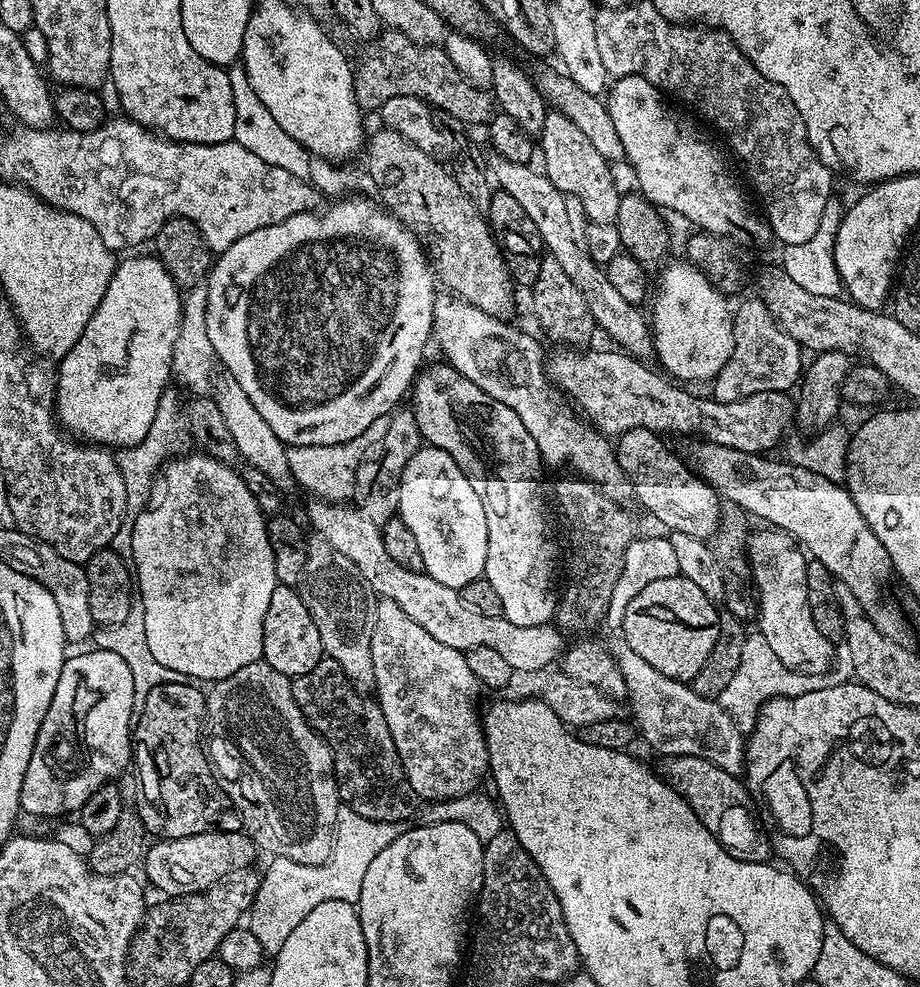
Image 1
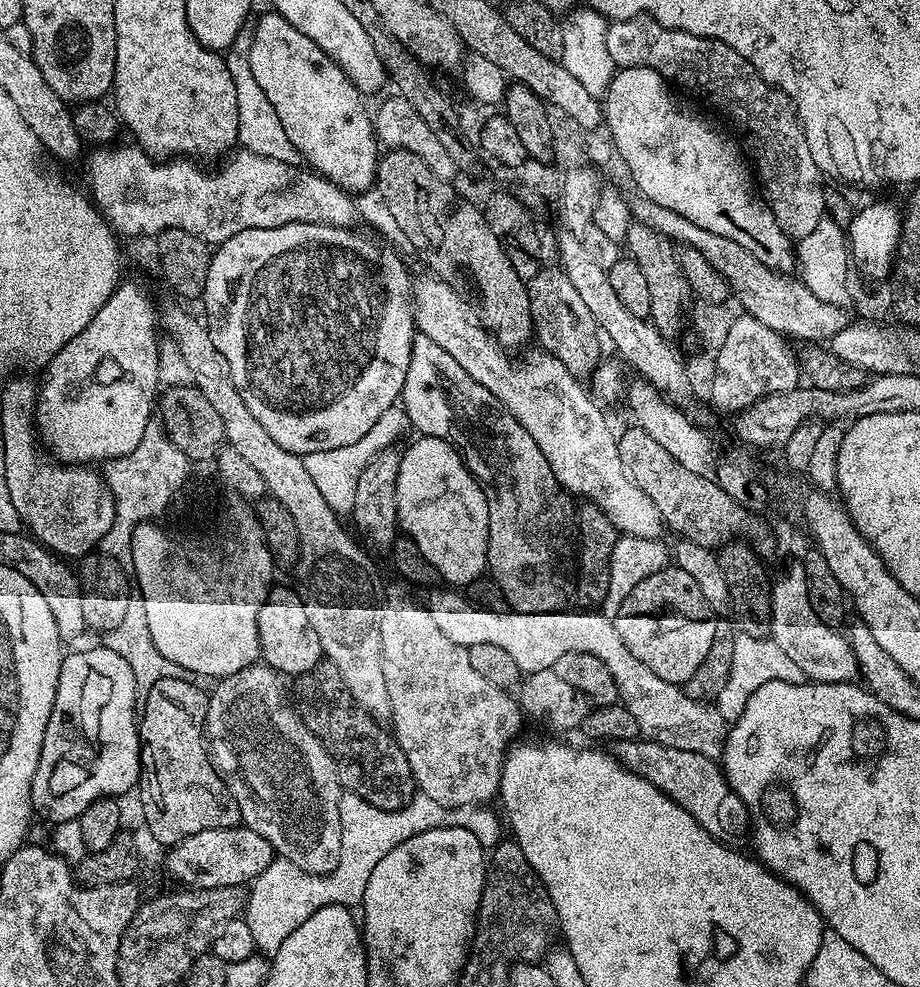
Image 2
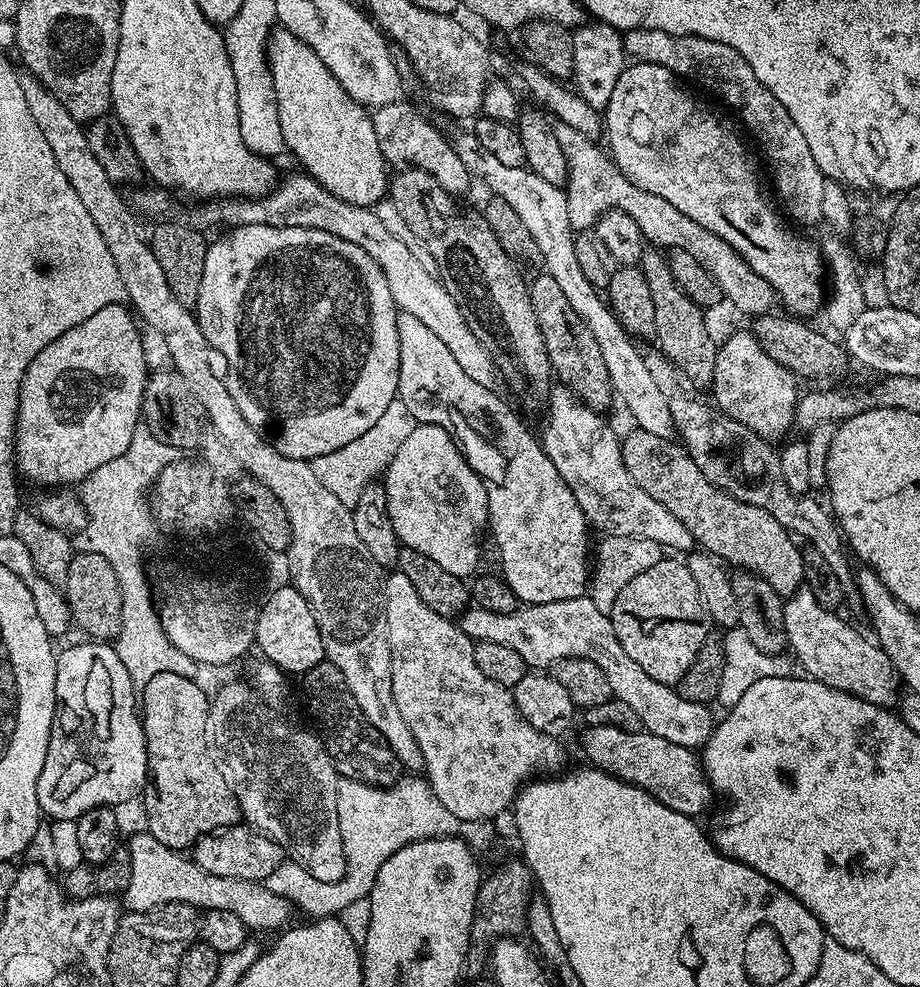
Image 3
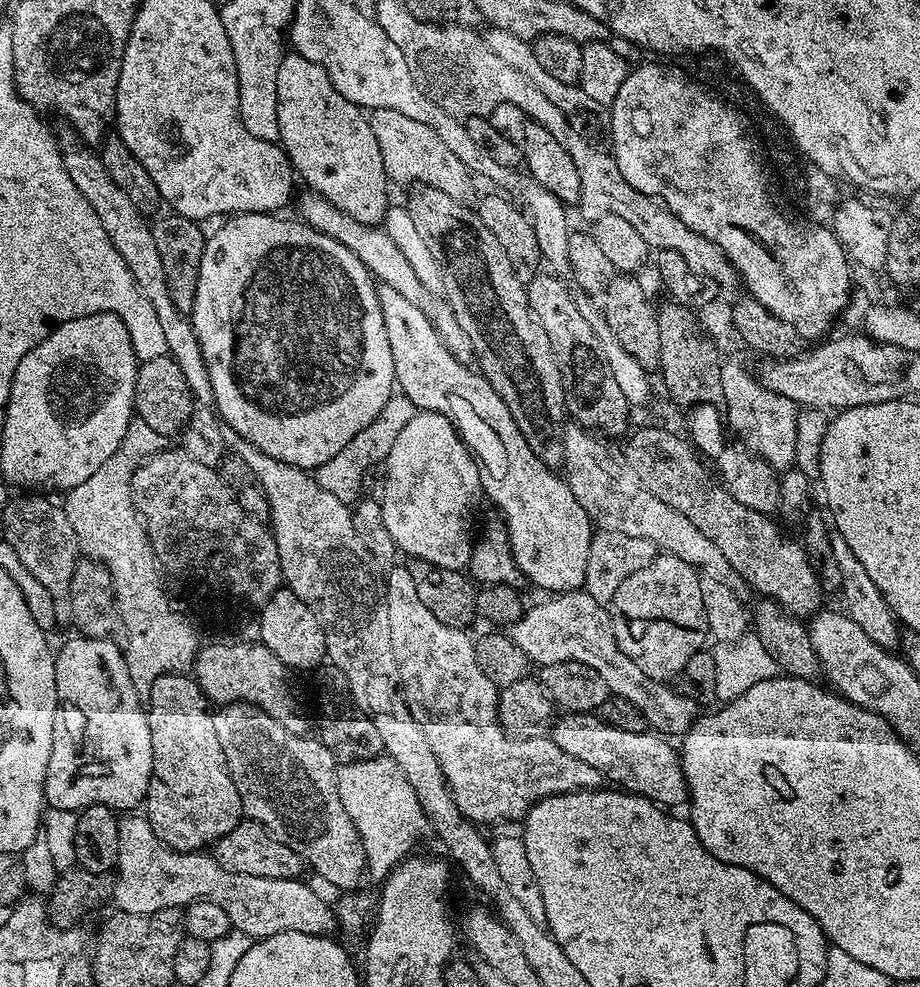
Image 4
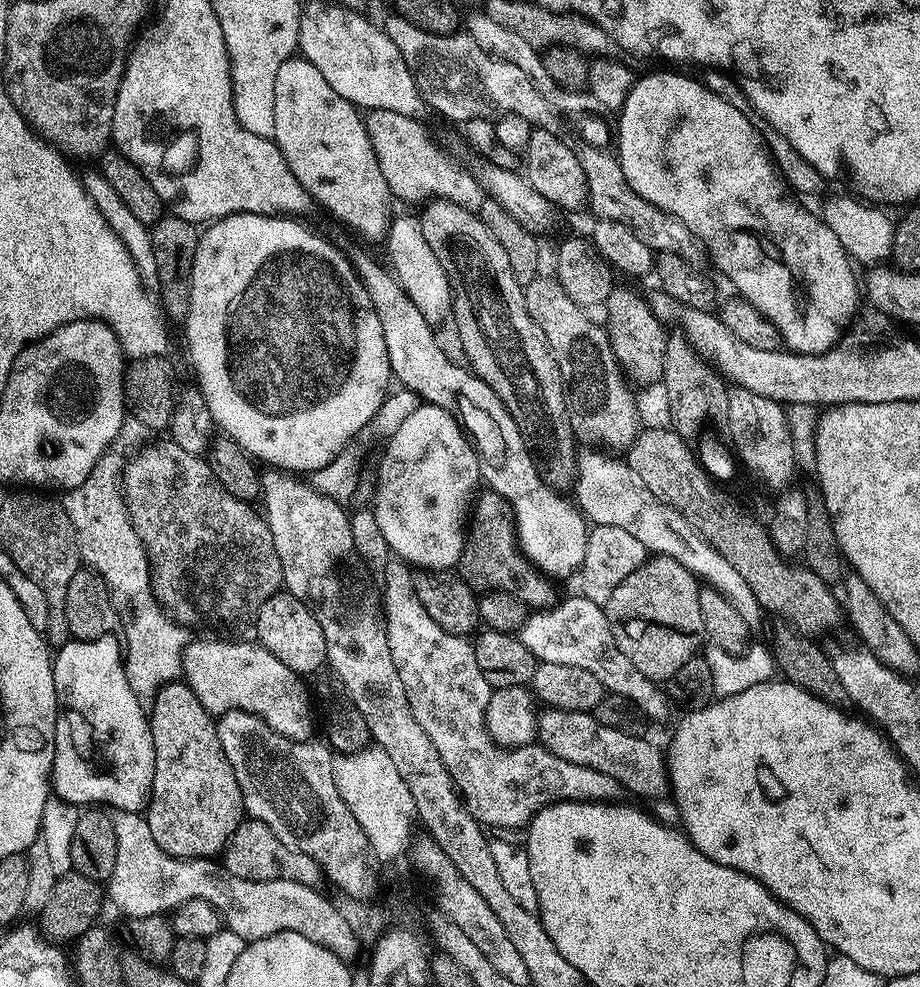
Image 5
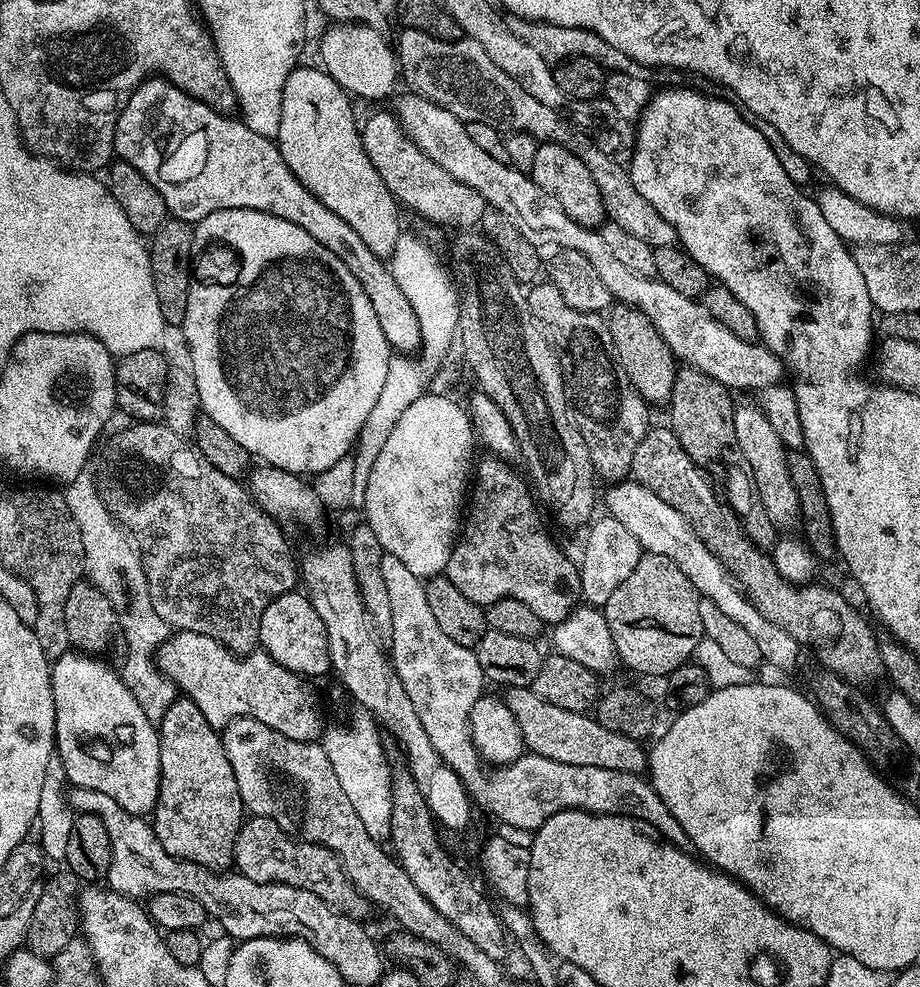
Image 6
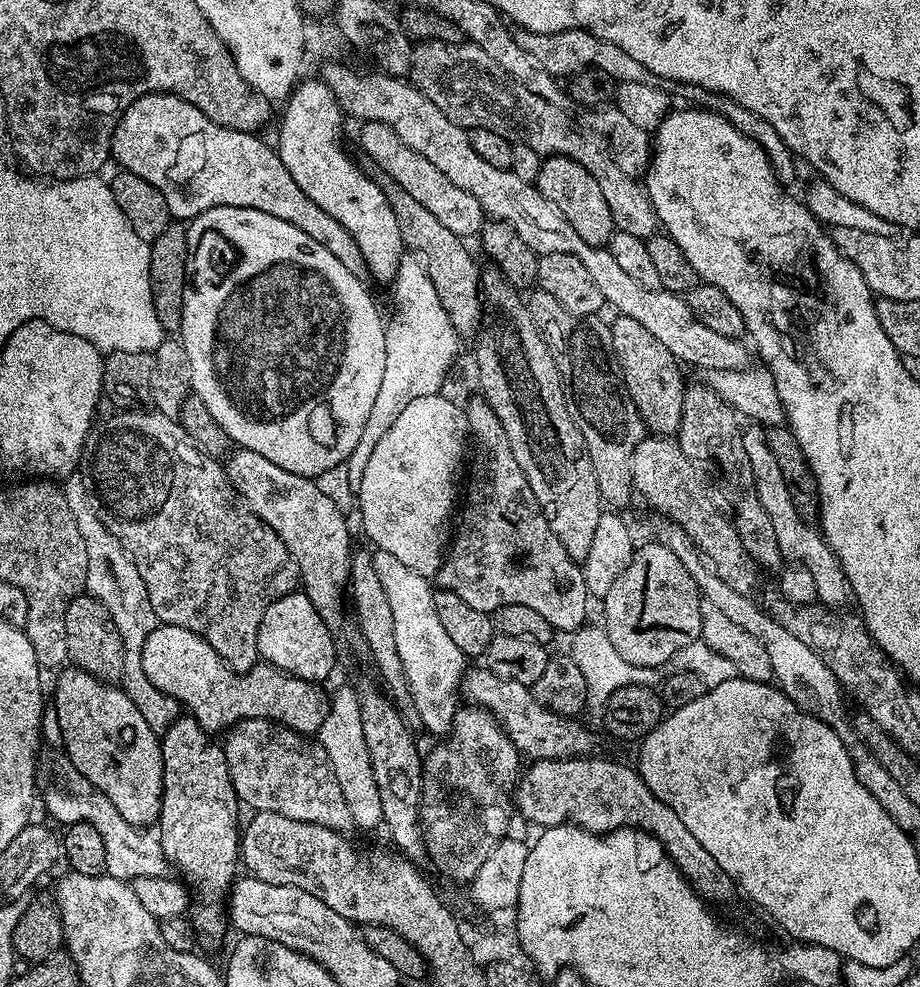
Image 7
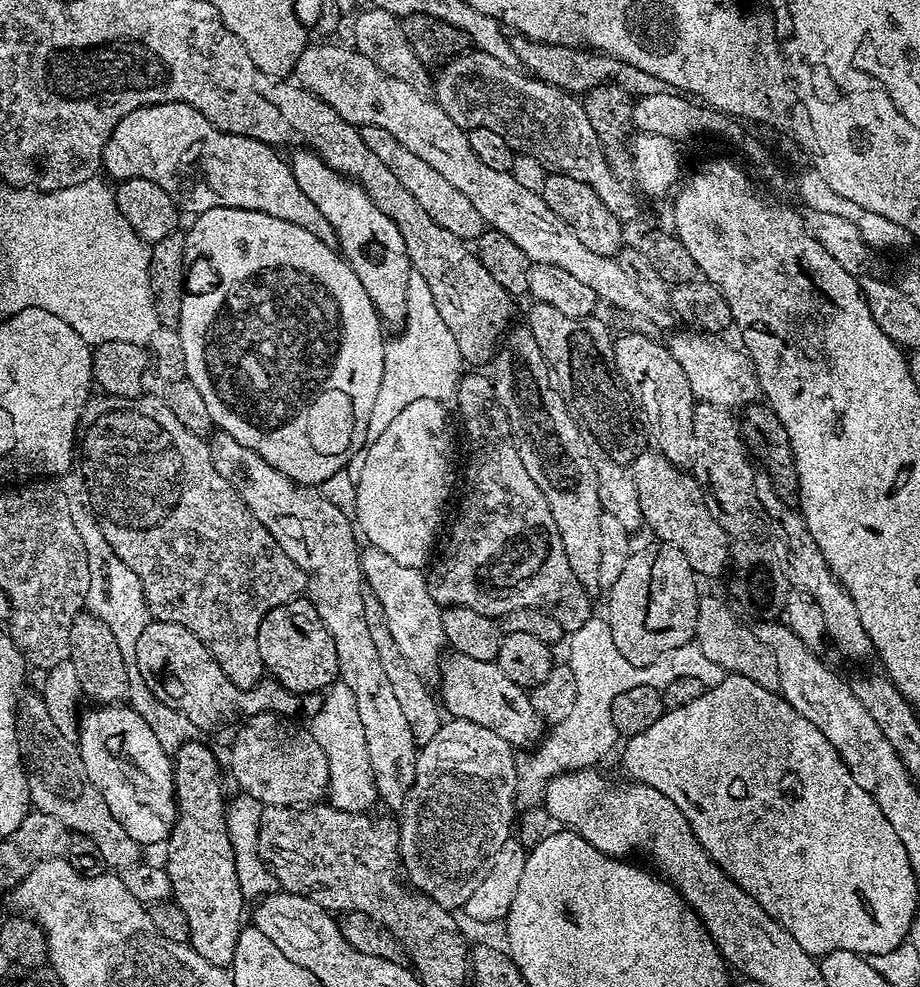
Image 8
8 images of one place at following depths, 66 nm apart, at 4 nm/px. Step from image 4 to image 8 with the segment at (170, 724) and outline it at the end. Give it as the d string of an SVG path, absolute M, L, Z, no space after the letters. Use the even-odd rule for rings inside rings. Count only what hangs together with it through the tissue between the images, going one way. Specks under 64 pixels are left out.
M200 738L188 740L174 753L172 777L176 787L176 821L172 835L166 841L168 861L163 861L162 867L169 874L171 899L182 906L186 914L186 922L190 926L188 943L198 955L206 958L206 962L227 969L234 958L238 934L246 920L246 899L239 889L234 849L227 834L226 797L224 798L224 780L220 777L220 764L216 761L215 754L202 741Z

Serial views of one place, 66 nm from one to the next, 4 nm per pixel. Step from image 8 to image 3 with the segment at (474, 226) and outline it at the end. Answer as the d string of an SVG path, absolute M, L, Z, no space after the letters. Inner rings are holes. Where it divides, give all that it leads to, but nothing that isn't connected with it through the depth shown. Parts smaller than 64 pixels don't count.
M403 99L395 100L393 104L384 104L371 113L374 134L378 137L378 146L382 149L385 161L392 166L422 170L436 179L453 196L463 197L463 192L468 188L470 174L462 163L462 158L454 154L451 139L445 133L443 136L426 117L420 116L414 105L404 103Z

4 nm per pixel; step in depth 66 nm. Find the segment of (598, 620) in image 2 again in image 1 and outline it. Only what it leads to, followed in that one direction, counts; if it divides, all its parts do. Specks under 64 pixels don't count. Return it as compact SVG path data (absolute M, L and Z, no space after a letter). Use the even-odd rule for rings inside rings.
M319 498L311 501L308 508L308 520L312 523L313 533L325 540L334 550L346 554L350 562L354 562L356 571L360 573L364 583L377 597L398 602L426 634L438 638L446 646L454 646L454 650L466 653L474 646L490 646L498 650L506 662L510 662L513 673L536 672L547 664L557 663L558 657L566 647L566 636L555 623L542 626L514 626L514 622L505 620L503 616L487 616L468 605L459 591L450 586L442 586L442 582L434 582L427 572L406 570L390 554L386 554L384 534L381 525L370 522L370 518L362 515L355 506L347 503L330 504ZM616 638L616 641L611 641L610 647L612 649L612 656L618 662L618 670L622 670L622 678L626 678L626 690L628 691L627 699L632 700L632 712L636 715L634 717L634 724L638 729L639 735L644 736L645 742L656 752L660 752L661 757L667 758L670 756L682 757L704 757L715 765L722 766L727 773L734 773L741 775L746 766L746 740L740 728L730 718L730 714L726 714L726 710L716 700L710 698L702 698L702 694L698 694L692 689L691 683L683 680L675 680L674 678L666 678L666 674L658 674L658 670L654 670L654 666L650 666L650 662L646 662L639 654L634 654L634 650L630 650L630 646L623 638Z

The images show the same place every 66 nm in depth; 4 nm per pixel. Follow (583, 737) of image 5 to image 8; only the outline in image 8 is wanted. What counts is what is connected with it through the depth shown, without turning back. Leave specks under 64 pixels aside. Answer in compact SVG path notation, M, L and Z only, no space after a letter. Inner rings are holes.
M461 652L449 657L438 669L438 700L449 717L478 722L478 726L494 730L498 738L502 738L516 750L521 749L519 747L522 744L535 745L545 735L545 721L541 720L538 710L534 710L531 695L514 682L510 682L510 678L502 674L495 662L478 662L478 658L466 658L466 654Z

